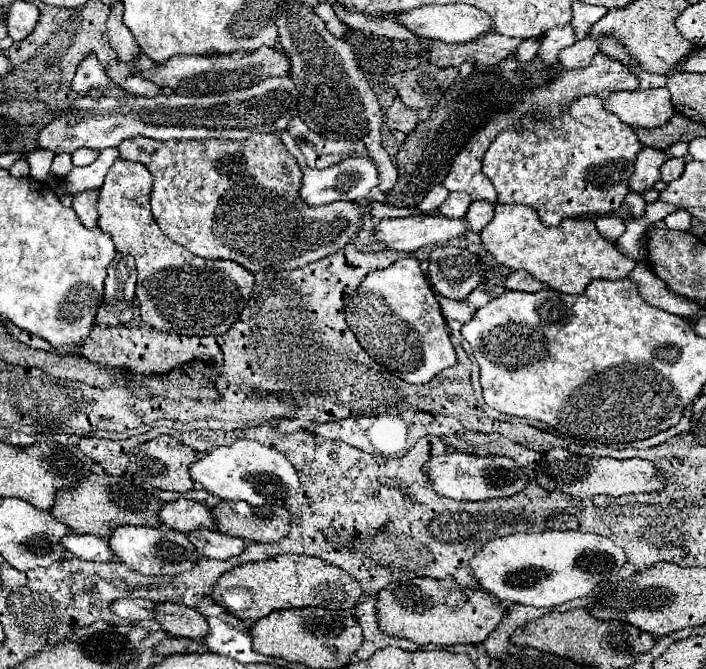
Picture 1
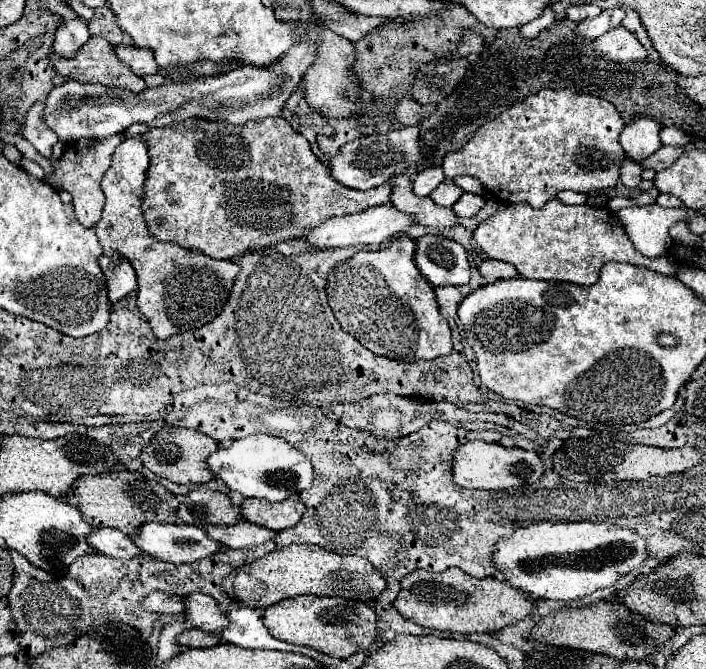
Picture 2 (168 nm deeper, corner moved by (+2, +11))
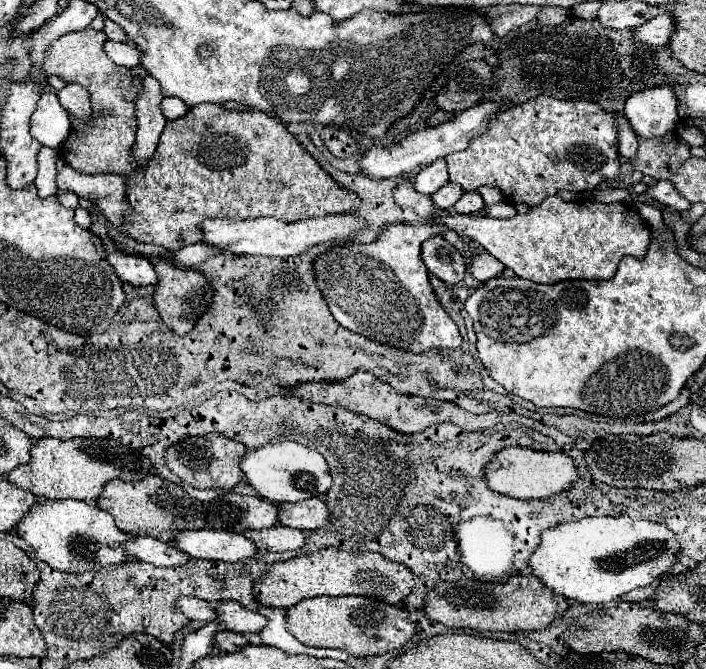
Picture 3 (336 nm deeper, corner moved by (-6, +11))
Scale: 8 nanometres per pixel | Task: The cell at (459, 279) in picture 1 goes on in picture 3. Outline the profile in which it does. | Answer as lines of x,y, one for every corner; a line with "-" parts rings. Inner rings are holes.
442,236
428,238
422,244
420,254
424,266
430,274
440,278
446,284
458,284
464,280
466,274
466,262
456,246
446,242

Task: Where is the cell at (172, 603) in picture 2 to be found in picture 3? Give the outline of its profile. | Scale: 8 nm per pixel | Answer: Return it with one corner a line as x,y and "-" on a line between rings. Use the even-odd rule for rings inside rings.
180,596
180,598
176,598
174,608
180,610
190,620
200,620
200,622
212,622
212,620
216,620
216,612
214,612
214,604
212,602

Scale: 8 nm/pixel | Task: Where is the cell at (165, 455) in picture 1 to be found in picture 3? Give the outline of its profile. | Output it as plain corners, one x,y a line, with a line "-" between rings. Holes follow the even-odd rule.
206,434
206,436
192,436
184,438
172,446
166,448
164,454
164,464
180,476
180,480
188,482
194,488
222,488
230,490
234,488
240,480
244,480
242,470
238,468
238,460
244,456
246,446
230,440
222,434

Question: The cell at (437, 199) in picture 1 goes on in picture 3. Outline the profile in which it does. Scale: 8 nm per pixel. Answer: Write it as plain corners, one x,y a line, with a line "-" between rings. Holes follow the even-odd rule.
436,160
430,166
422,168
414,180
414,186
422,194
434,194
438,188
442,188
448,182
448,172
446,172
446,162

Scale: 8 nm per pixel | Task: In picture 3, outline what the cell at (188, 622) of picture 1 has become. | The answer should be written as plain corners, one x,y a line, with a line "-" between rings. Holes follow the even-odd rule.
220,600
214,606
216,606
216,620
226,624
226,630
248,634
258,632
266,626
264,616
240,606
236,600

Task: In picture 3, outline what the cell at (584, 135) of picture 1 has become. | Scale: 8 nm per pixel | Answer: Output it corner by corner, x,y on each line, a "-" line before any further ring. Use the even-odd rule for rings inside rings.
538,96
500,112
482,136
462,152
446,156
450,180
466,192
480,186
500,188
506,202
538,206
558,190
588,192
620,172
618,124
596,102

